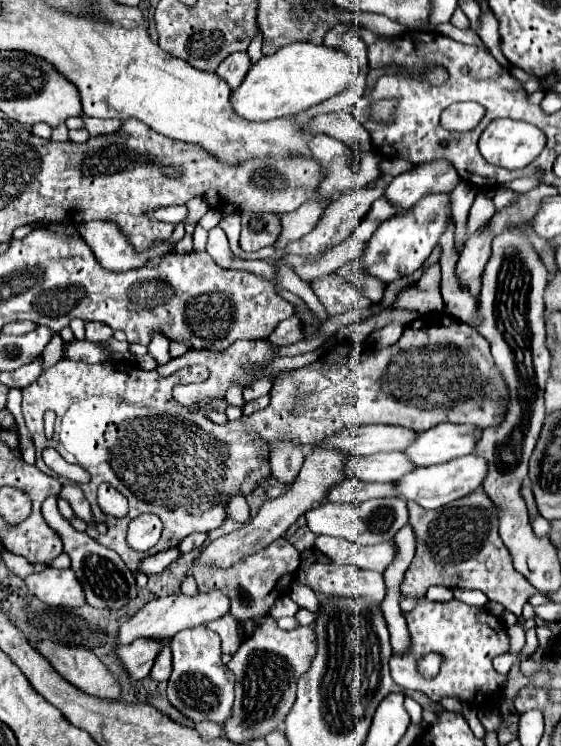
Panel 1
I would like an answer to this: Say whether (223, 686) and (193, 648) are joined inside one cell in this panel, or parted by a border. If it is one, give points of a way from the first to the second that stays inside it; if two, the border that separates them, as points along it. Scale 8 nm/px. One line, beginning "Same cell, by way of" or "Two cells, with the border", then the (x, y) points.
Same cell, by way of (196, 662)

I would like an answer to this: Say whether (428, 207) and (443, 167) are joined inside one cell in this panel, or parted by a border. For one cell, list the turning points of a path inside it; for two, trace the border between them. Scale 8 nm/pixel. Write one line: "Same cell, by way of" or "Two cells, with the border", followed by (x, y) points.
Two cells, with the border (397, 211), (410, 211), (413, 206), (417, 205), (418, 201), (421, 201), (421, 198), (430, 195), (430, 193), (452, 193)

